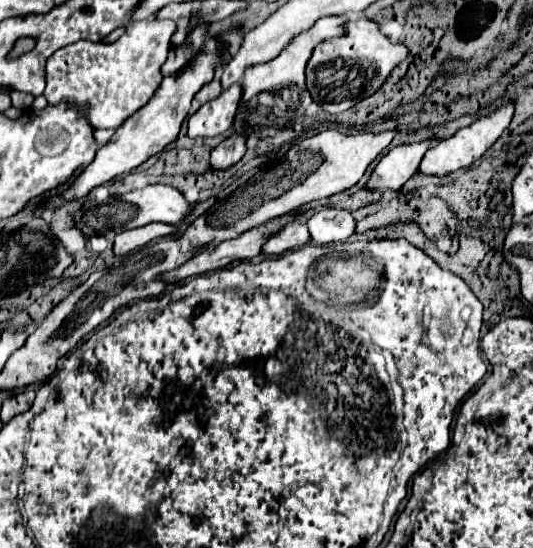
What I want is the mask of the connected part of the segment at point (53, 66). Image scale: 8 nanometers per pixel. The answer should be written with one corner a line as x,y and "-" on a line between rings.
133,21
127,25
125,35
115,43
103,41
79,41
55,51
47,59
47,87
45,99
49,105
57,105
65,99
77,107
93,129
115,129
123,125
137,109
159,89
163,75
161,65
167,61
167,53
173,49
173,33
177,25
173,21

